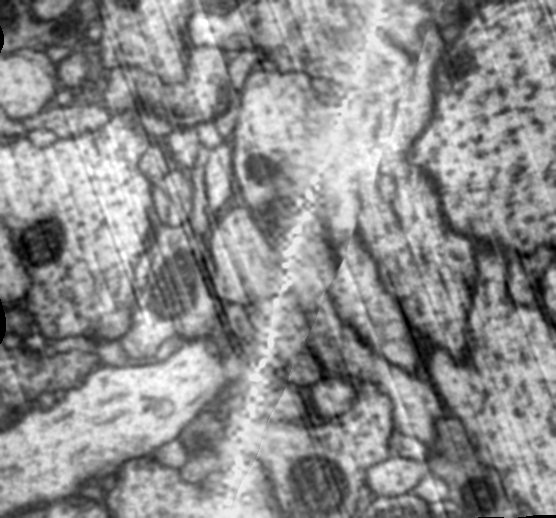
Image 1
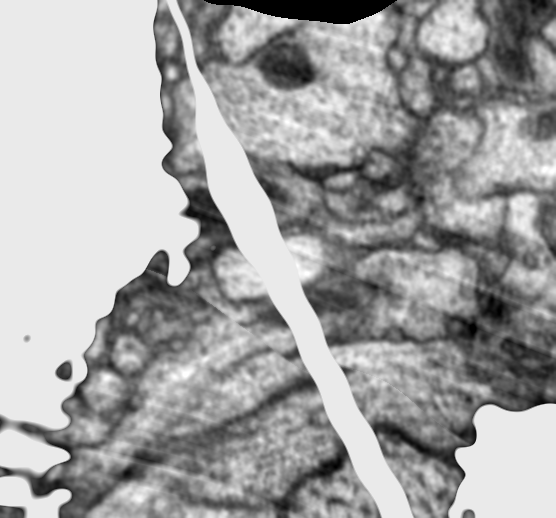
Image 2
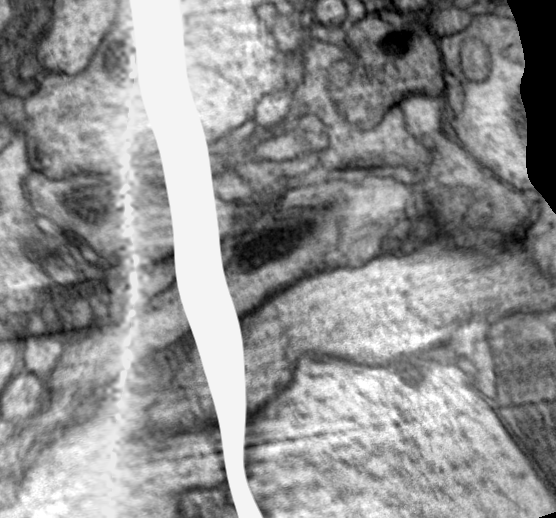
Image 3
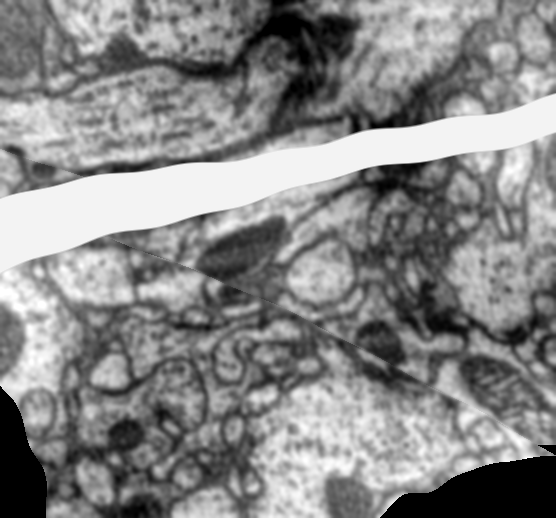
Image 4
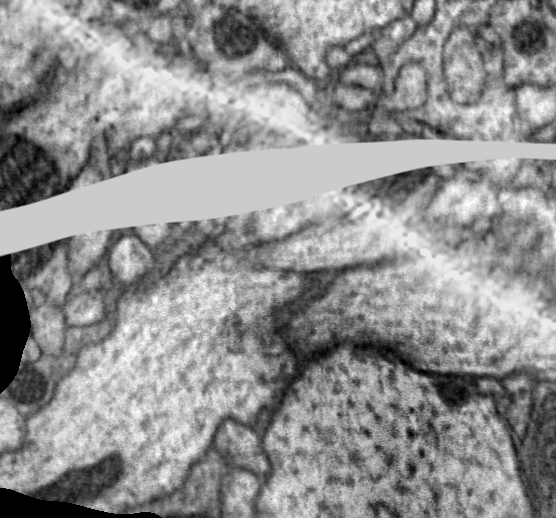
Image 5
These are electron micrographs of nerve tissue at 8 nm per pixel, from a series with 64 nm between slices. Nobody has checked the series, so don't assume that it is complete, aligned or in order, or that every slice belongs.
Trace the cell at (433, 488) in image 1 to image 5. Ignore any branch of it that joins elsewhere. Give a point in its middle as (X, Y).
(30, 353)

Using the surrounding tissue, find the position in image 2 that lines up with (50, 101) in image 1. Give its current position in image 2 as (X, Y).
(437, 59)

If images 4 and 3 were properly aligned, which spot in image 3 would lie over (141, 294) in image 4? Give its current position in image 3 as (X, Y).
(416, 192)

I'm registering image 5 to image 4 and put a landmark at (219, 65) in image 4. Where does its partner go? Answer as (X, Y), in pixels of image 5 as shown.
(359, 344)

